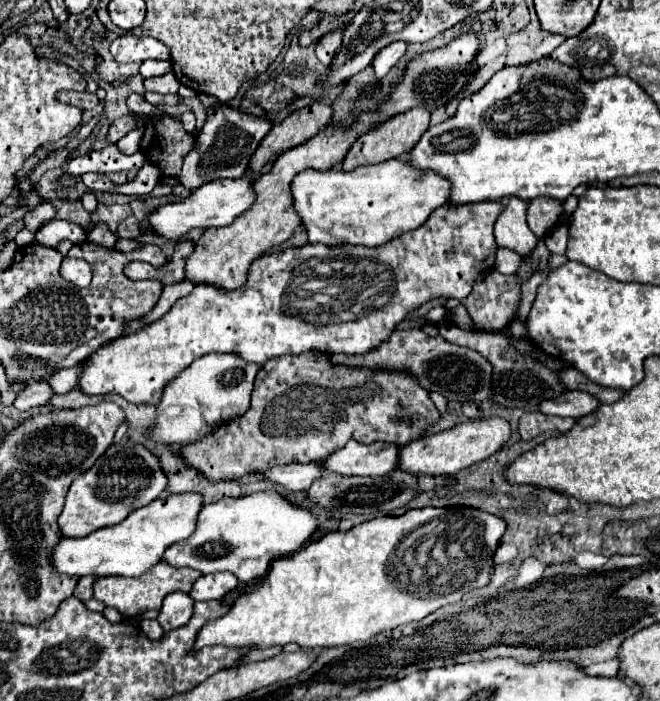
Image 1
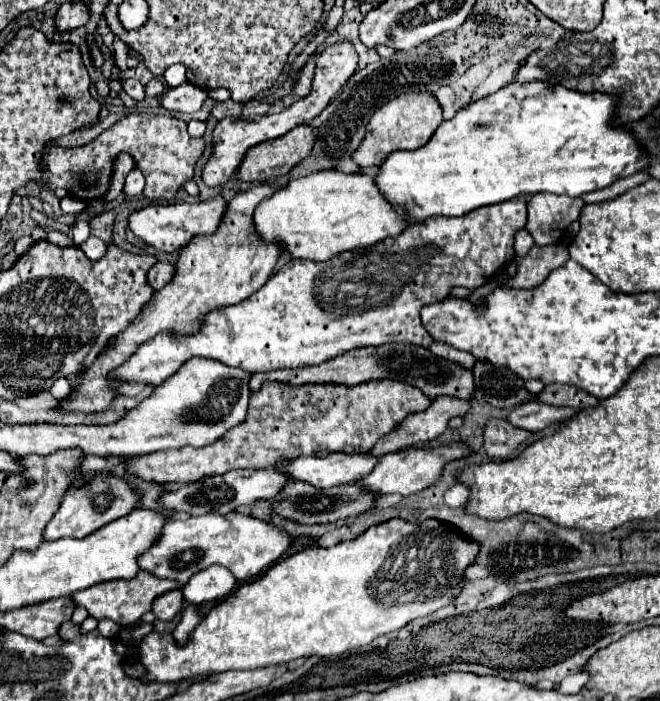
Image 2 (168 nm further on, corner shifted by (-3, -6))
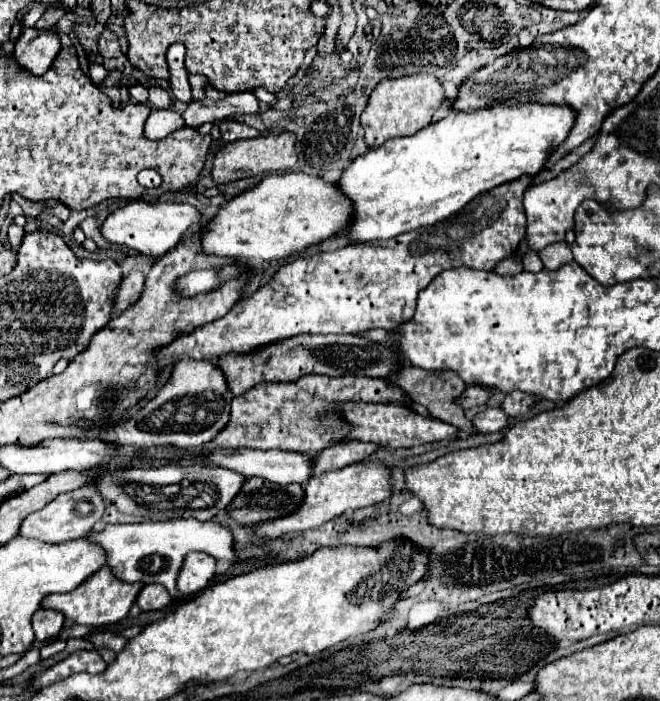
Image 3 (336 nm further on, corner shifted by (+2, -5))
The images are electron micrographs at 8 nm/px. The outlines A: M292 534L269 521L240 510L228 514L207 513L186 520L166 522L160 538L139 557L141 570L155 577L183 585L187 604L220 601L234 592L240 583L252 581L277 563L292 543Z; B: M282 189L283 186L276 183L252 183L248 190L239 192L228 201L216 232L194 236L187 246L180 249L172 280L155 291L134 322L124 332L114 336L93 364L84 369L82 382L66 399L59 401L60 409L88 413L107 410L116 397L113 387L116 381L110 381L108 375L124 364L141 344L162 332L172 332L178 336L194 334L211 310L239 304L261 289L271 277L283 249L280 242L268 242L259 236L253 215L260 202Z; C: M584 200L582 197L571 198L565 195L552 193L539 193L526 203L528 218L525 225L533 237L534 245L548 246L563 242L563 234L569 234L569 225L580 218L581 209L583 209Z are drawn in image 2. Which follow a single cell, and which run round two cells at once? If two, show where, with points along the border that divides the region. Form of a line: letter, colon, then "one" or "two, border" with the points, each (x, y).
A: two, border (239, 583), (224, 565), (215, 564), (201, 569), (183, 585)
B: one
C: one

